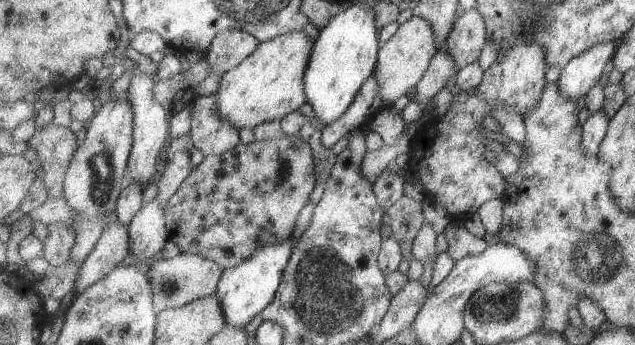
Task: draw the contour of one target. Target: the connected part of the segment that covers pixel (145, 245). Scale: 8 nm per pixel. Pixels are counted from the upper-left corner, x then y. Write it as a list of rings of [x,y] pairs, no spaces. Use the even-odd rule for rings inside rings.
[[[157,198],[145,204],[129,226],[131,254],[137,256],[138,265],[150,266],[150,258],[164,250],[169,232],[165,222],[165,206]]]

